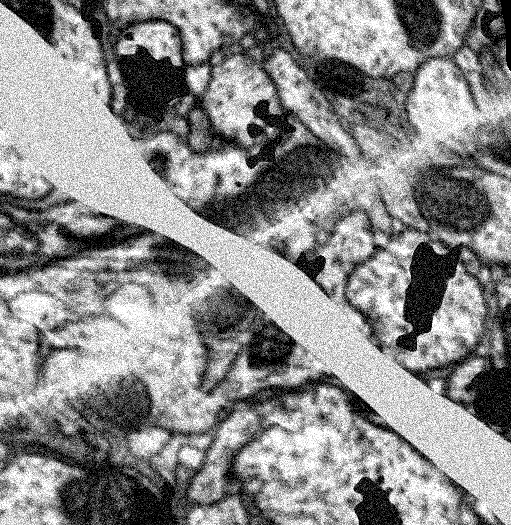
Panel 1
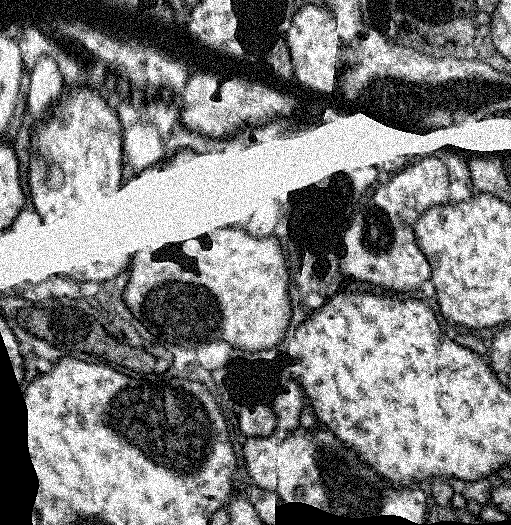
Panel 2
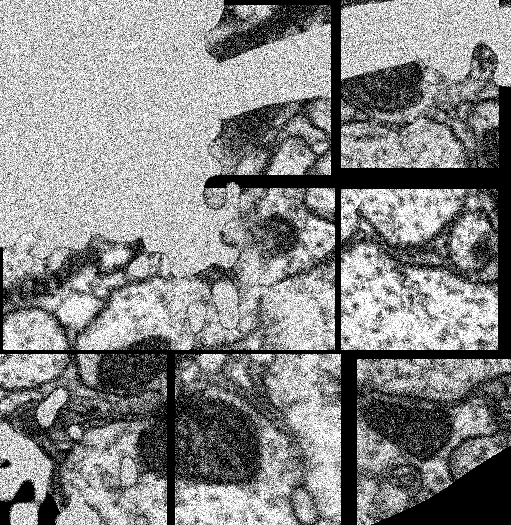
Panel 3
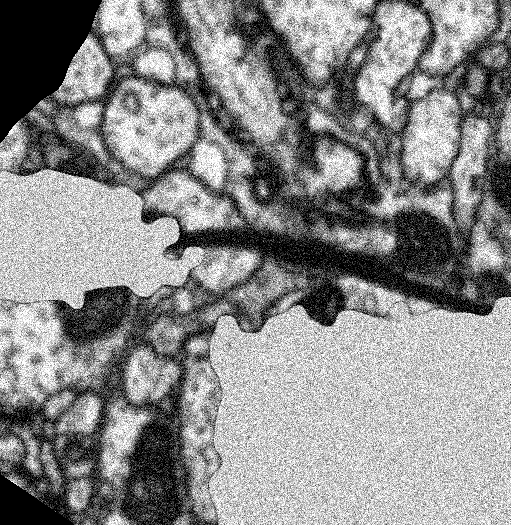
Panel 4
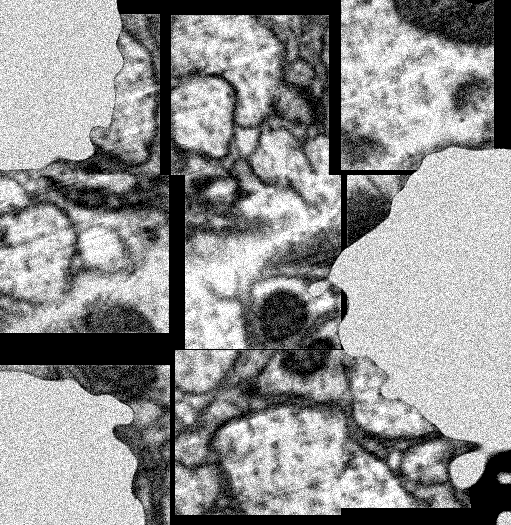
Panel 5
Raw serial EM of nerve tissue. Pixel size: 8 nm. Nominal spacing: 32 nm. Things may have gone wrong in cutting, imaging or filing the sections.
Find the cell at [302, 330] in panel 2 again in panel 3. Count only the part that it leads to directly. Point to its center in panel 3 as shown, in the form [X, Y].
[406, 339]

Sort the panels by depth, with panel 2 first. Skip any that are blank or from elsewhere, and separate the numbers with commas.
2, 3, 4, 5, 1

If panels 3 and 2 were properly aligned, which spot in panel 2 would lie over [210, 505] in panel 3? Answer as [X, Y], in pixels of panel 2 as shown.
[140, 479]

